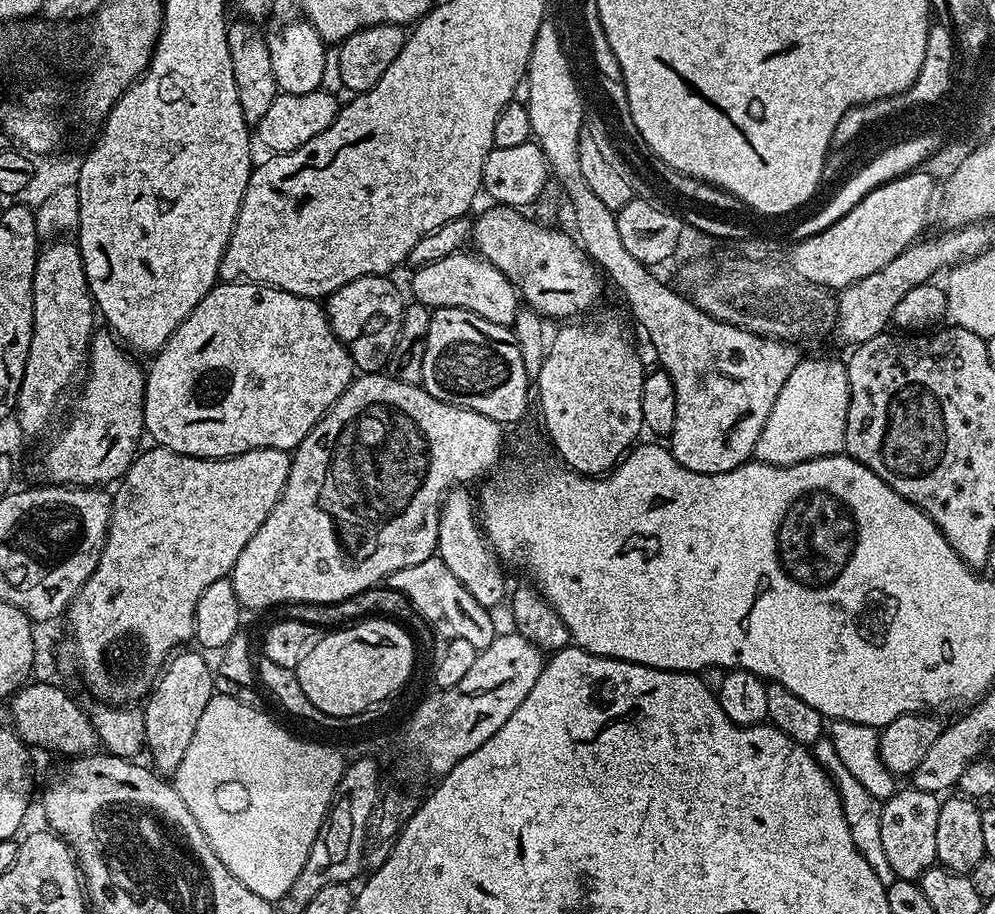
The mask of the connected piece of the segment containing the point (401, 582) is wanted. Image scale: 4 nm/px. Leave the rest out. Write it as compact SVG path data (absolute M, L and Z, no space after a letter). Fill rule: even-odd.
M438 555L426 558L426 562L418 562L418 566L406 566L398 570L388 577L386 584L406 594L413 613L417 617L421 616L438 635L444 636L445 641L462 638L479 650L496 640L498 629L492 621L493 613L475 600L473 594L447 569L446 562L440 560Z

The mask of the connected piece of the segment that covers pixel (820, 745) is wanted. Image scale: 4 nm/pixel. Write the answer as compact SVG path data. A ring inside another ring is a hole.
M827 734L820 736L818 742L811 745L810 751L815 756L816 761L822 765L824 771L828 773L832 783L836 785L842 802L842 814L846 814L846 826L850 826L850 838L854 838L854 846L858 850L858 854L862 858L866 858L870 870L874 870L876 877L885 886L893 884L897 880L896 875L894 870L890 870L890 862L886 859L886 853L884 853L882 847L883 803L874 794L870 794L870 791L866 790L862 783L854 778L853 774L850 774L845 763L838 758L838 753L834 750L834 745Z

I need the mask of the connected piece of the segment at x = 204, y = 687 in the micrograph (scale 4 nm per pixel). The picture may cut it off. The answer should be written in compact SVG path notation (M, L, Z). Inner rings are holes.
M177 651L165 664L142 708L146 722L144 743L147 751L152 751L151 763L160 774L175 774L178 770L186 749L190 747L190 738L194 738L194 730L198 730L202 710L206 710L206 702L210 702L214 695L214 672L207 668L201 653L183 651Z

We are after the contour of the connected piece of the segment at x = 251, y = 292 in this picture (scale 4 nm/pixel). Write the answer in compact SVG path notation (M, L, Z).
M218 282L190 310L190 314L170 334L167 342L160 347L160 351L151 357L152 365L147 365L144 377L144 431L150 437L153 436L155 443L162 448L169 448L183 456L201 456L207 460L224 460L227 456L241 456L250 450L259 448L277 448L283 452L295 450L310 434L312 427L321 420L338 402L338 398L349 388L354 379L354 365L352 356L348 353L348 345L334 334L334 330L328 321L328 313L325 305L319 299L311 296L299 296L290 294L286 290L270 288L266 284L225 284Z

